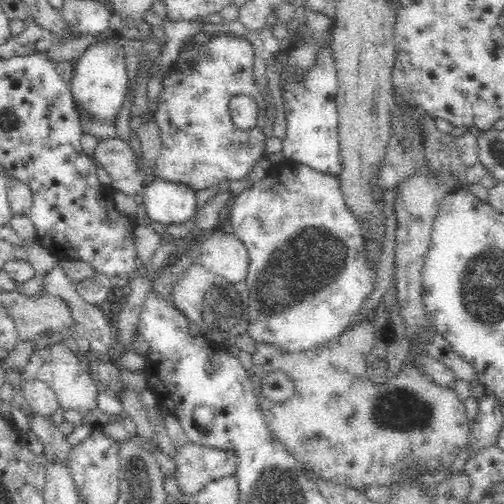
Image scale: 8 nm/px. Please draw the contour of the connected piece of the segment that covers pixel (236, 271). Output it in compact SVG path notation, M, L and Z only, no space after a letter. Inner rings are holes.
M220 228L214 230L205 237L204 241L200 241L196 260L208 272L224 277L228 282L236 283L246 280L249 254L246 245L234 233L225 233Z

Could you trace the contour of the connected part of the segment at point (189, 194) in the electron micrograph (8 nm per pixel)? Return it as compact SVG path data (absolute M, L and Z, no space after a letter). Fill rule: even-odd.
M152 177L142 192L147 216L160 224L182 224L194 220L196 191L187 185Z

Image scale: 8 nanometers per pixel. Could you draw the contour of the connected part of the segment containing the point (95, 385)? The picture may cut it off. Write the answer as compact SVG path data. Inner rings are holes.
M54 343L40 350L31 357L28 368L23 370L21 377L24 380L40 378L54 393L59 403L59 409L76 410L86 416L90 410L98 408L96 396L101 389L99 383L89 373L88 368L81 364L79 353L72 351L62 343Z

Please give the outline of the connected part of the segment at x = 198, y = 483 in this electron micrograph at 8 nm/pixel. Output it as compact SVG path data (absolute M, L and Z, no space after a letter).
M187 443L177 450L175 479L186 495L197 495L209 481L228 476L238 467L234 449L206 447Z

